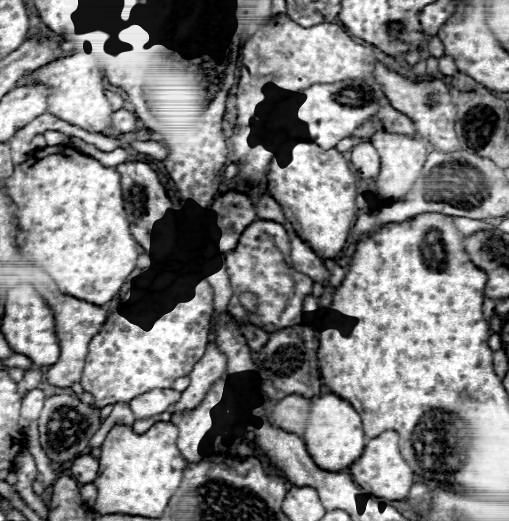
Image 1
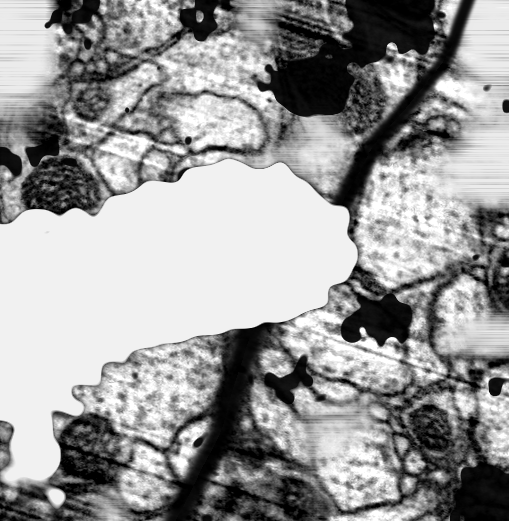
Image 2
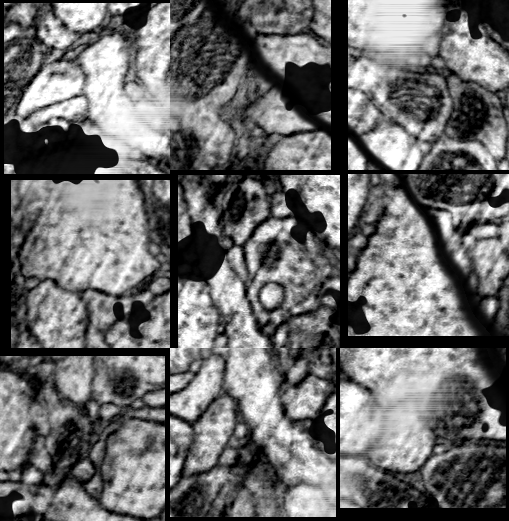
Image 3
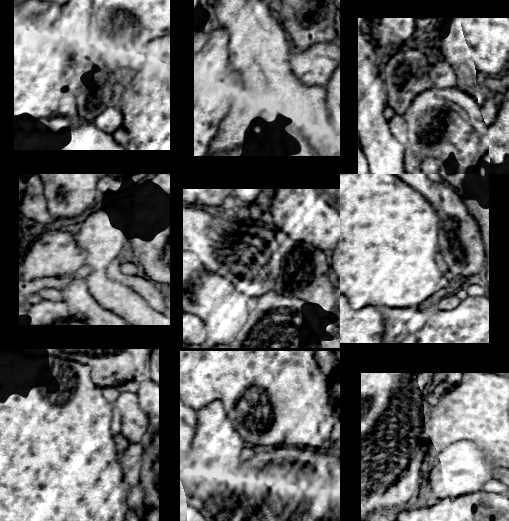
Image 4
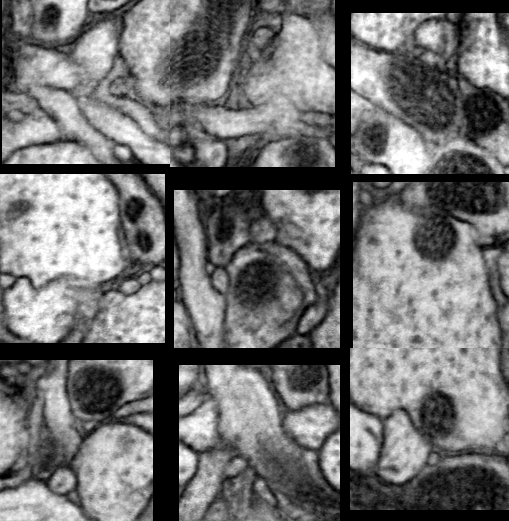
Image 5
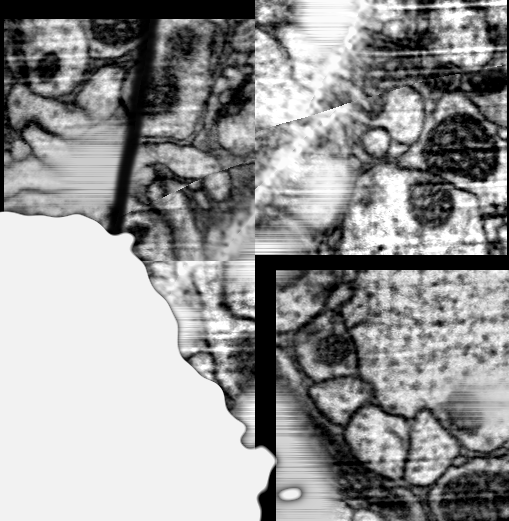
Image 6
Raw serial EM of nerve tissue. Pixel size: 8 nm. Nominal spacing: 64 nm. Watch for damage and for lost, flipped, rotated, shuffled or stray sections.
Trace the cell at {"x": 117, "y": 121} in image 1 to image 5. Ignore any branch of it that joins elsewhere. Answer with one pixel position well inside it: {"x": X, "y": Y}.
{"x": 138, "y": 112}

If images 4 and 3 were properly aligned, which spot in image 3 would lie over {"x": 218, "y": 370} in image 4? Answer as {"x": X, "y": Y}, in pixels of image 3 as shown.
{"x": 413, "y": 363}

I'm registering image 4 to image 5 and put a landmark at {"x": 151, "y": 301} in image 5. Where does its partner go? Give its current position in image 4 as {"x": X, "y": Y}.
{"x": 467, "y": 320}

